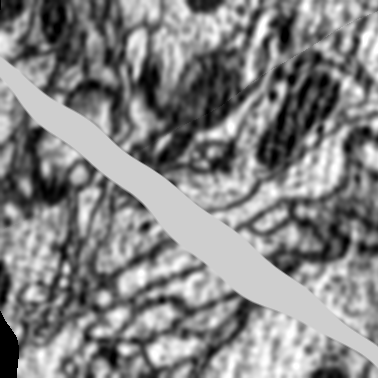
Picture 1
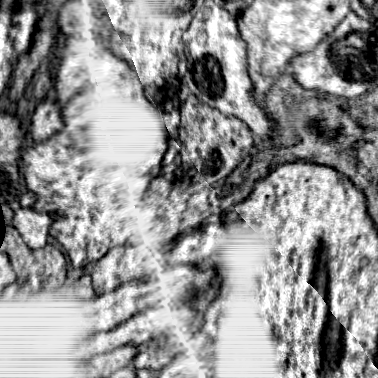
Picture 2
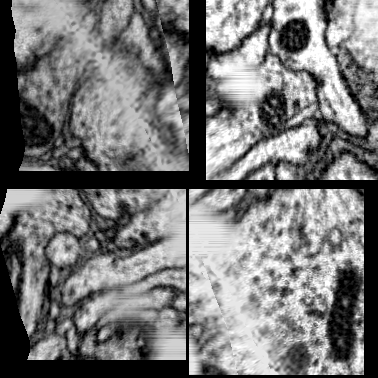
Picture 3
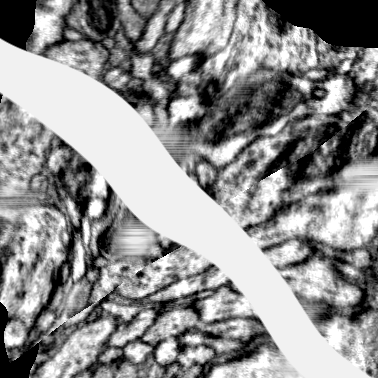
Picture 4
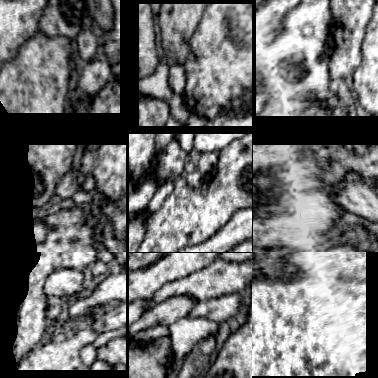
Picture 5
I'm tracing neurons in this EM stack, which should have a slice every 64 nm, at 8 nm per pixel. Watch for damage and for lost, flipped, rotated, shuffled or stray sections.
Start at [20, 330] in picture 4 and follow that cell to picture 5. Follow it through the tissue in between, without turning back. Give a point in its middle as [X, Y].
[65, 282]

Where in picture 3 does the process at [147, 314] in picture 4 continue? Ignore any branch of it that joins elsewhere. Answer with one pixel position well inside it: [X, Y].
[94, 309]

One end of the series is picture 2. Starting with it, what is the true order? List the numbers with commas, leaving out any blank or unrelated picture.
2, 3, 5, 1, 4

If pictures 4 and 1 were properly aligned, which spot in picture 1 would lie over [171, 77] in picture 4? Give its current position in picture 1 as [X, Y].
[124, 64]

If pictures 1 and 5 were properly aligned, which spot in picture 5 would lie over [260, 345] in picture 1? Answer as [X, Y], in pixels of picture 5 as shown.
[257, 340]

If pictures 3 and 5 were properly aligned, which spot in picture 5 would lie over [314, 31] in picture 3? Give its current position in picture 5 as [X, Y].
[314, 66]

